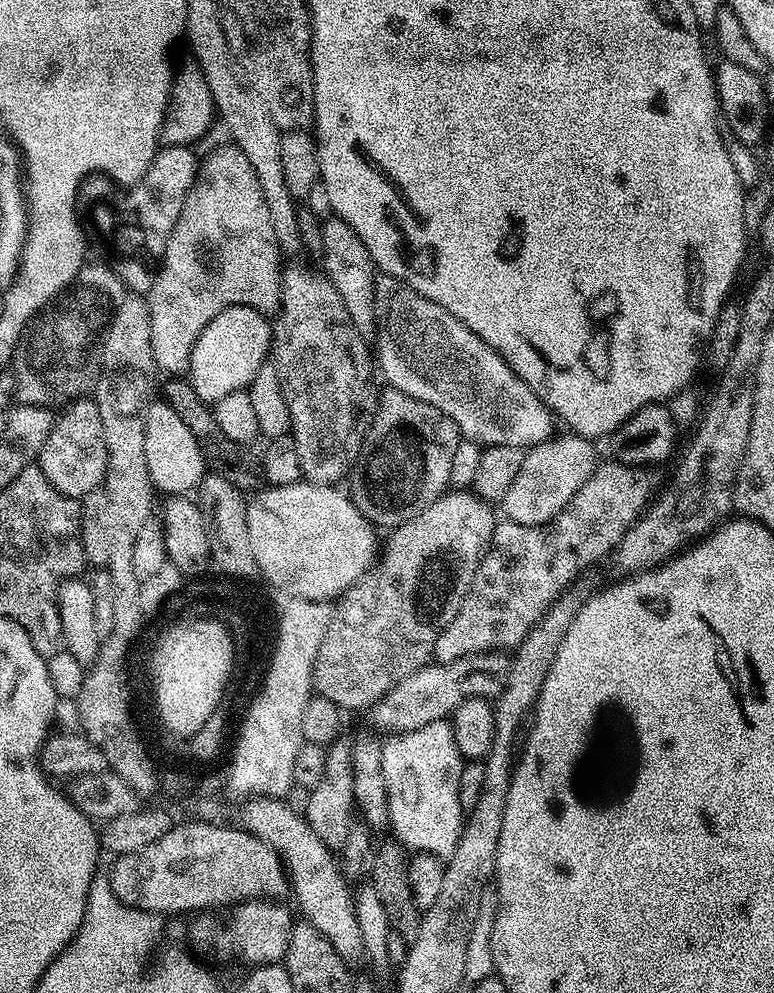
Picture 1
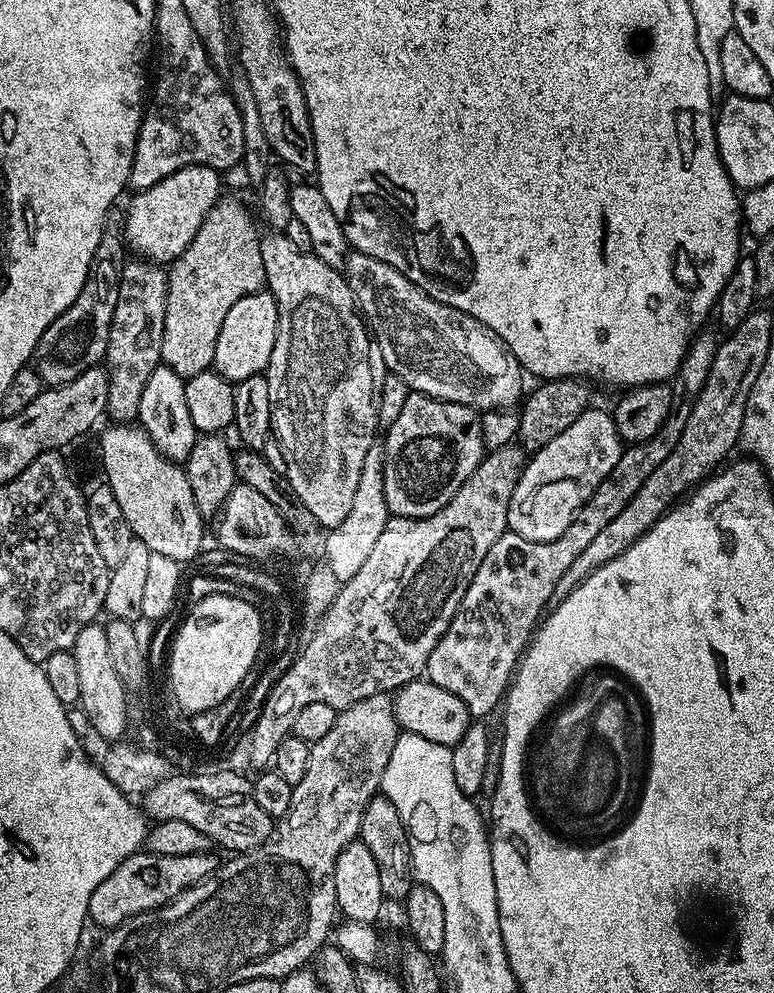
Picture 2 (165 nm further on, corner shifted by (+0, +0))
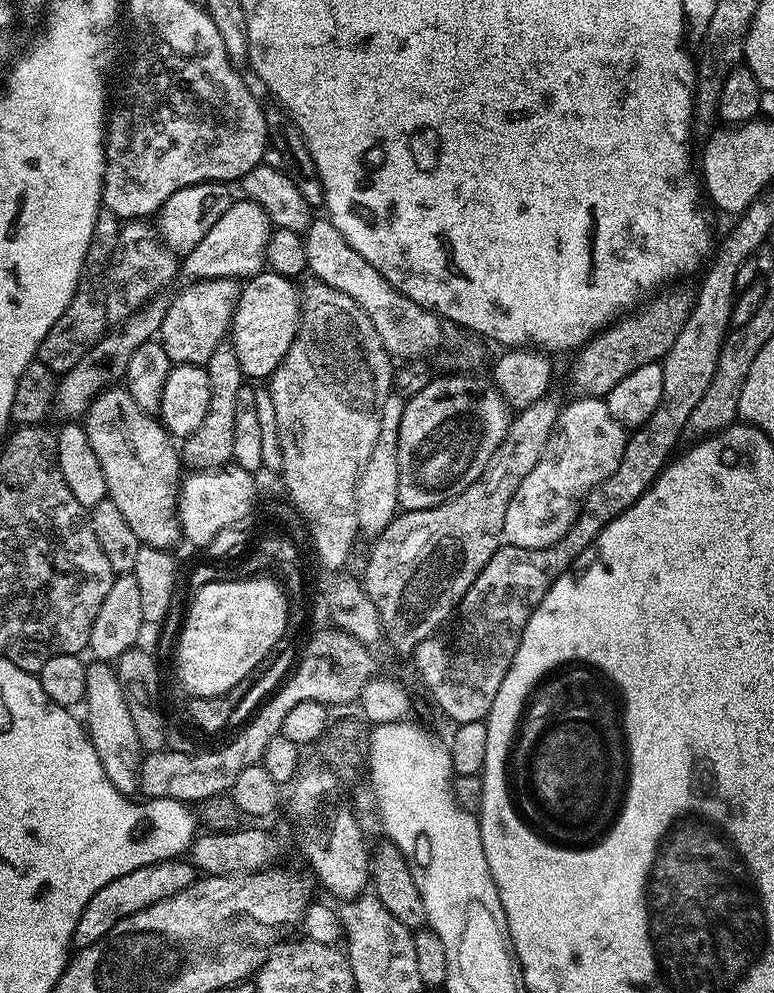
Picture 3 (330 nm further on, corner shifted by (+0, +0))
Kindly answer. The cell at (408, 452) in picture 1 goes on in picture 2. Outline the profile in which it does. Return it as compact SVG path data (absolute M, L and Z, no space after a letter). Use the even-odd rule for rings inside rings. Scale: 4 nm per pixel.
M409 391L402 411L394 424L386 428L388 437L382 440L384 445L384 493L386 494L386 506L392 516L405 516L406 518L418 518L429 516L454 494L474 474L474 470L480 465L480 461L486 455L484 439L482 438L482 426L480 416L476 409L467 408L458 402L446 402L436 400L432 396L424 396L420 392Z

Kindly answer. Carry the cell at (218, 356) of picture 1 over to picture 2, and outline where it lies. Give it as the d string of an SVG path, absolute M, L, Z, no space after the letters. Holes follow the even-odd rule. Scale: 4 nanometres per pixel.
M261 290L246 298L238 298L218 330L218 342L212 359L215 371L233 382L259 376L270 362L270 350L274 350L274 338L278 330L278 306L272 293Z

